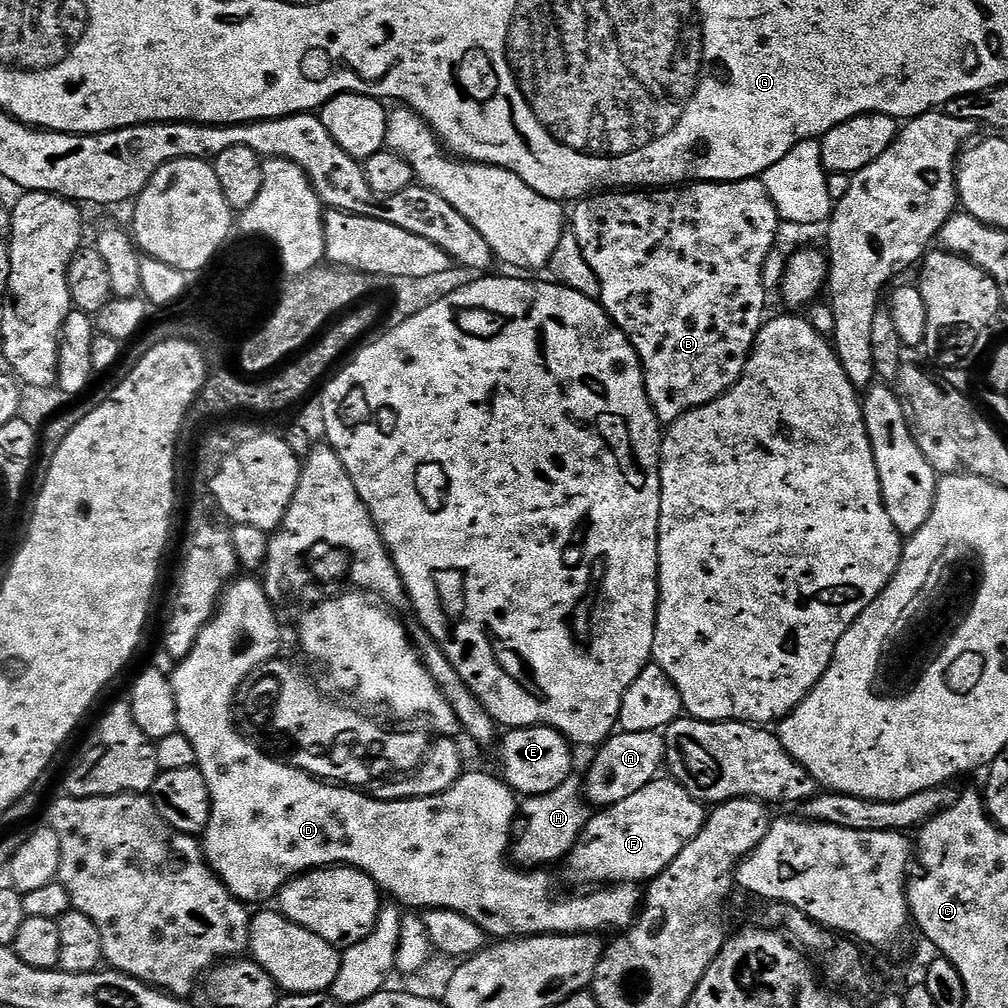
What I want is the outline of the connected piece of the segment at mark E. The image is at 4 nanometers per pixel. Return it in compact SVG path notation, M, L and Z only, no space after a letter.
M537 726L505 731L499 741L499 748L500 768L504 771L502 779L513 793L519 794L521 797L546 794L550 790L562 786L562 782L566 782L573 775L573 745L561 732L555 732L552 728Z

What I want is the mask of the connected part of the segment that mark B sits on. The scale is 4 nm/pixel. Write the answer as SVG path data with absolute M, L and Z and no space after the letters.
M763 179L689 182L683 186L668 186L663 190L604 190L599 194L583 197L573 208L576 209L570 212L570 231L576 236L586 262L601 283L600 303L603 304L608 317L626 334L626 338L638 354L644 371L646 394L661 425L672 424L687 412L706 406L724 392L730 391L739 382L744 367L747 366L747 360L752 354L752 347L755 346L760 328L766 322L766 315L764 316L766 293L762 266L767 256L772 253L772 249L777 247L776 235L779 234L780 228L782 229L780 215L776 212L774 202L770 202L770 194L766 194Z

